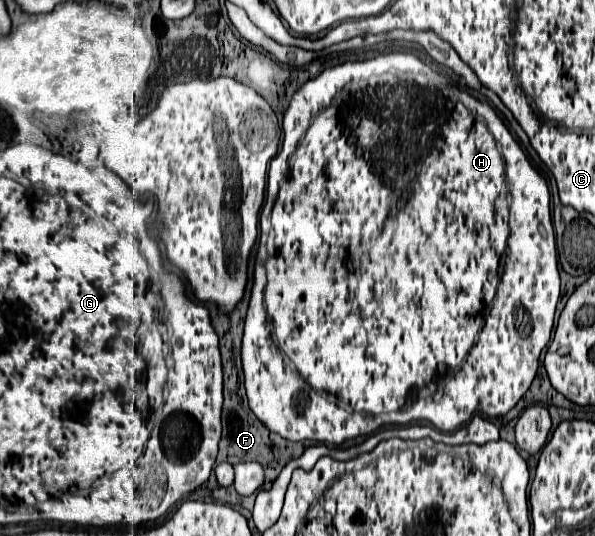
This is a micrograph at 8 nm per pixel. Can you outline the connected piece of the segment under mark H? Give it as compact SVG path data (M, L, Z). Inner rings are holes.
M393 52L389 55L379 55L369 61L345 63L333 69L325 69L317 79L307 81L293 95L289 109L285 111L283 143L277 157L273 157L269 165L267 195L259 217L261 235L255 255L253 291L245 319L241 357L251 411L257 415L259 421L263 421L263 425L267 425L271 431L279 433L289 441L311 439L319 443L339 445L345 439L369 435L385 423L411 421L429 421L441 431L455 431L459 425L467 423L477 413L487 417L499 417L511 411L517 405L517 401L525 395L537 373L539 355L549 343L553 317L559 301L556 238L549 213L547 183L531 167L517 141L511 137L503 121L489 105L479 103L467 93L461 93L457 87L451 87L445 79L437 79L437 75L439 73L433 73L431 67L425 65L412 52ZM465 221L467 225L471 225L471 229L461 227ZM265 273L269 281L267 285ZM274 333L277 335L277 343L273 341Z

